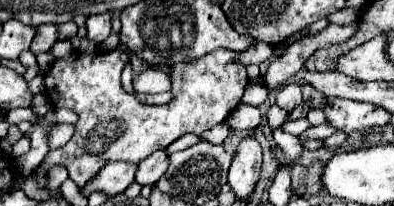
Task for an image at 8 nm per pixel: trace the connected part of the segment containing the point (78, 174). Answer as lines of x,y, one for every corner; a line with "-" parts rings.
72,50
68,56
58,58
44,78
46,94
54,108
72,108
80,120
70,142
62,148
50,150
44,158
44,168
36,170
40,188
46,188
46,170
52,166
64,166
76,186
84,188
96,172
112,160
138,164
188,132
202,134
224,122
240,104
242,92
248,84
246,68
236,64
234,56
236,52
232,50
212,50
194,62
176,64
172,72
174,100
160,106
146,106
122,88
120,76
128,62
128,52
124,50
100,50
94,54

